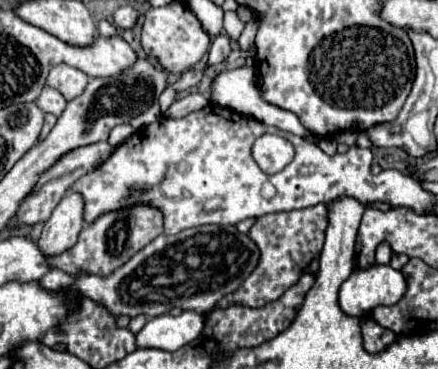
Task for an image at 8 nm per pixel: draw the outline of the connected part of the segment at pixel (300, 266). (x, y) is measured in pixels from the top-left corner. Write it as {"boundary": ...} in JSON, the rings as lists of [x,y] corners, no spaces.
{"boundary":[[[318,203],[314,207],[288,211],[288,213],[262,215],[248,231],[248,235],[256,241],[256,245],[262,251],[260,265],[236,293],[226,295],[216,307],[228,307],[232,303],[242,303],[248,307],[264,307],[266,303],[276,301],[288,287],[292,287],[300,279],[300,275],[306,269],[312,271],[310,263],[318,261],[320,249],[324,245],[326,225],[328,225],[326,203]]]}

